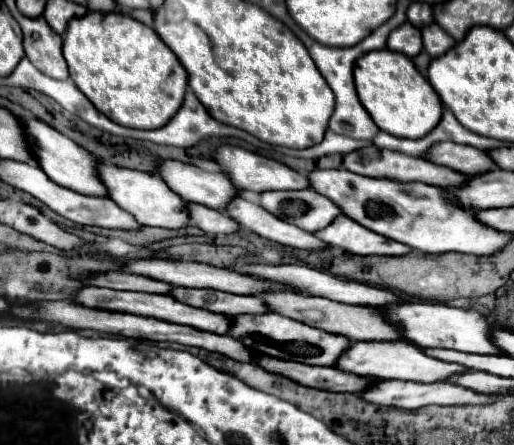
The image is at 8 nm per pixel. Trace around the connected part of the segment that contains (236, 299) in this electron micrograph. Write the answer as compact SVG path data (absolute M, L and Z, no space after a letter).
M173 287L167 295L177 299L179 303L221 313L221 315L239 315L239 313L265 313L267 307L251 297L251 295L233 295L213 289L187 289L187 287Z

